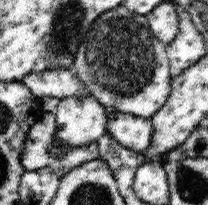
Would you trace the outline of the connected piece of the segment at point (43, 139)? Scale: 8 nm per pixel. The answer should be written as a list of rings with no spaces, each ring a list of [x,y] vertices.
[[[55,112],[44,114],[41,122],[34,123],[26,133],[24,150],[20,164],[26,171],[50,167],[58,176],[68,174],[72,168],[86,164],[90,160],[101,159],[98,153],[98,141],[89,146],[64,147],[56,141]]]

